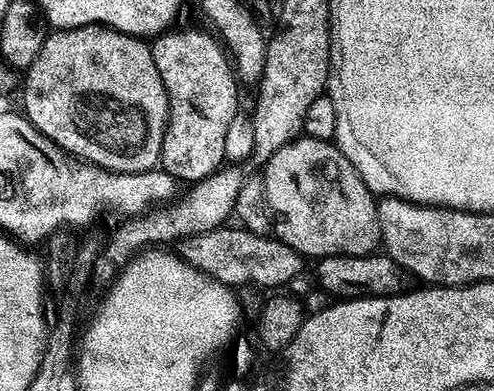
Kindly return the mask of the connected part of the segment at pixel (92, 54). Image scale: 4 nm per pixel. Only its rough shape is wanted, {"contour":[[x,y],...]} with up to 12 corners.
{"contour":[[46,33],[25,117],[117,174],[160,163],[169,101],[146,39]]}

